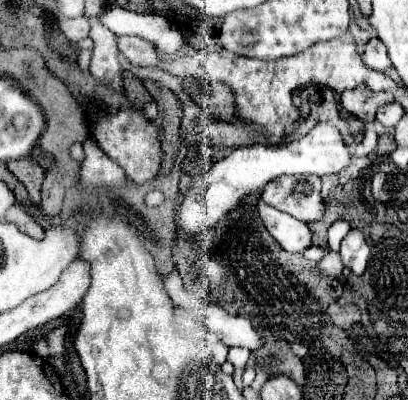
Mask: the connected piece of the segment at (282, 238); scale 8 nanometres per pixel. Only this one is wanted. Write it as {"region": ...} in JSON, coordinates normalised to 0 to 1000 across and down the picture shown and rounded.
{"region":[[[635,500],[630,530],[654,565],[659,585],[684,605],[684,615],[703,630],[748,630],[762,615],[762,575],[748,555],[733,555],[713,545],[699,530],[674,525],[669,515],[654,515],[650,505]]]}

